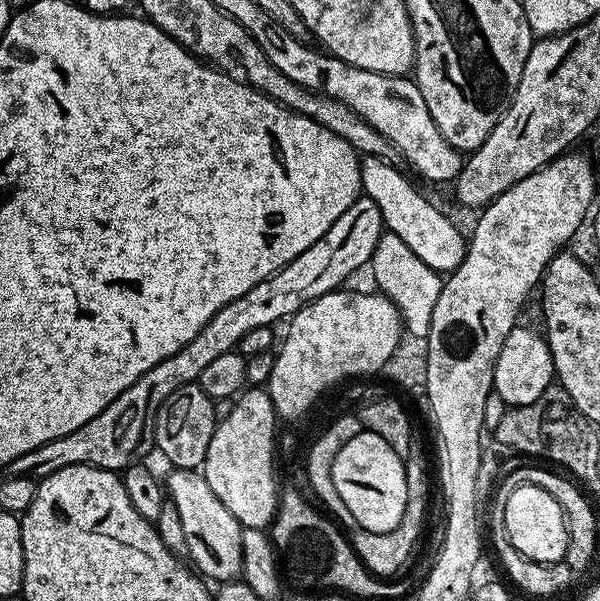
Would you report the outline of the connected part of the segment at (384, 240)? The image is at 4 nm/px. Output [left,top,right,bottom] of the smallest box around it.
[371,231,443,338]

